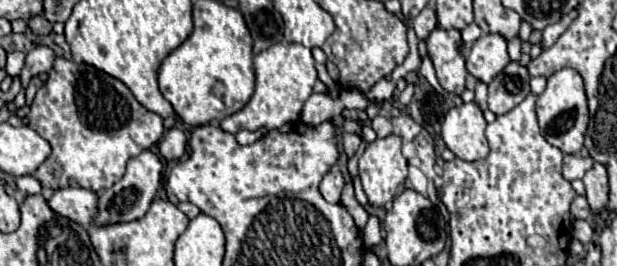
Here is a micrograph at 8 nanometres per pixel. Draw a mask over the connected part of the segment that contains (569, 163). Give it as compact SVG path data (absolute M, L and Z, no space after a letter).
M563 155L563 177L567 181L583 179L585 171L593 165L591 157L581 157L581 155Z

